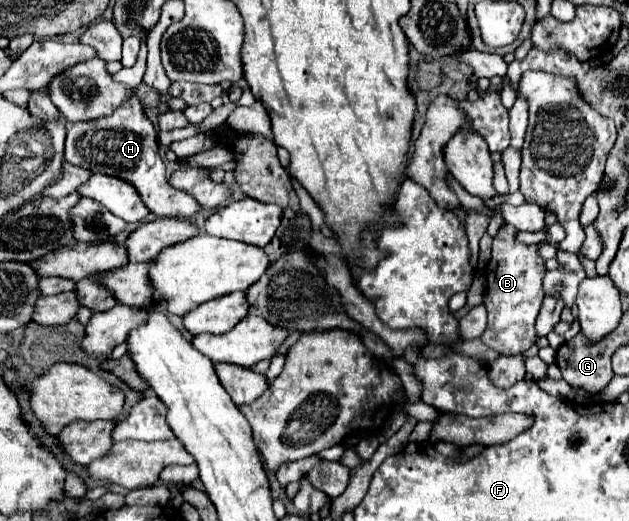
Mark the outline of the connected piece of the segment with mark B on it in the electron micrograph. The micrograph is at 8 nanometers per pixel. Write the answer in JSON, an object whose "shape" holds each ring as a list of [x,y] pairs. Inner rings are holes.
{"shape":[[[502,224],[492,242],[492,258],[486,268],[486,298],[488,328],[482,334],[486,346],[500,354],[514,356],[526,352],[536,342],[535,322],[545,297],[543,278],[546,266],[538,256],[536,246],[524,246],[516,240],[518,230]]]}

